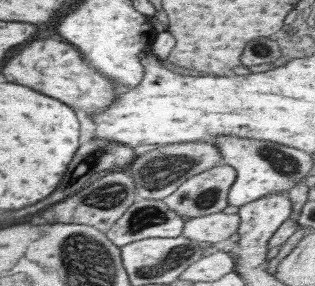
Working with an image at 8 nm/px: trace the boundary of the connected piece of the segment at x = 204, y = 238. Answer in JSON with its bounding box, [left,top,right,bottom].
[182,211,240,244]

